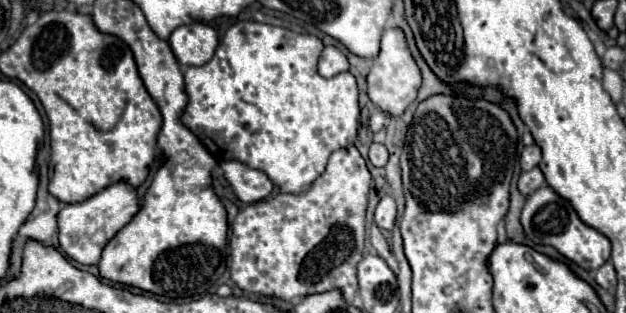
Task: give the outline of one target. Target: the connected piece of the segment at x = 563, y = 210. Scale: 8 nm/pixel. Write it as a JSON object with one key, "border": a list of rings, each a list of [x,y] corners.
{"border":[[[550,186],[538,188],[534,194],[528,196],[526,206],[522,210],[522,226],[532,242],[554,246],[562,256],[582,266],[584,270],[596,270],[610,258],[610,240],[598,230],[586,226],[578,218],[572,204],[558,196]]]}

